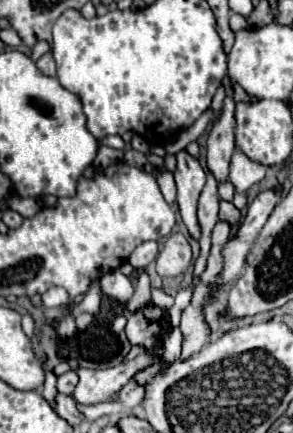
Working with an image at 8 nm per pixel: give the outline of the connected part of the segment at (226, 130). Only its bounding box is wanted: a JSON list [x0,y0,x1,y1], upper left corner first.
[208,75,235,181]

